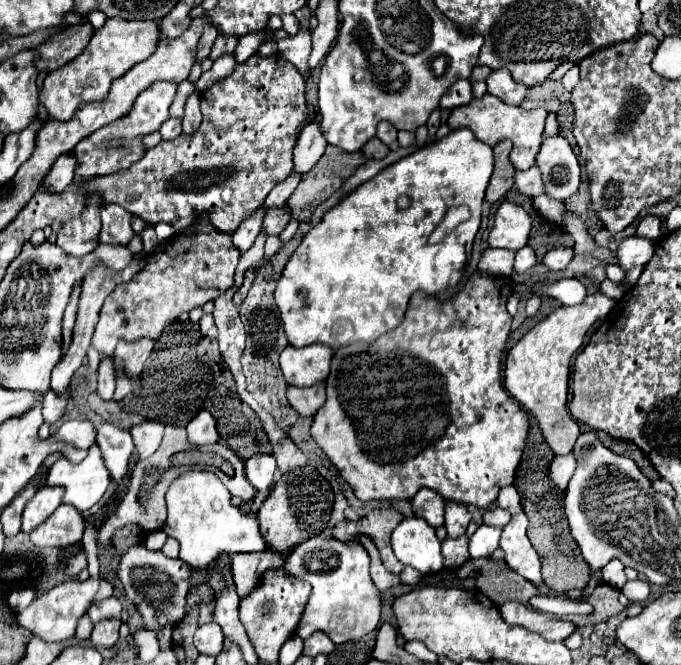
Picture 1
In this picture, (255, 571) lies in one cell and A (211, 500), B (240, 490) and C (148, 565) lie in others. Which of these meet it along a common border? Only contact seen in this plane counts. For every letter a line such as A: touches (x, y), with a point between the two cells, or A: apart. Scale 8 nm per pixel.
A: touches (248, 552)
B: apart
C: apart

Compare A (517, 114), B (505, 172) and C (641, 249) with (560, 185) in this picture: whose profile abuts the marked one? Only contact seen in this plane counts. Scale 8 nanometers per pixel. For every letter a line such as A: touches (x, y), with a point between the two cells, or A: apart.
A: touches (538, 150)
B: apart
C: apart

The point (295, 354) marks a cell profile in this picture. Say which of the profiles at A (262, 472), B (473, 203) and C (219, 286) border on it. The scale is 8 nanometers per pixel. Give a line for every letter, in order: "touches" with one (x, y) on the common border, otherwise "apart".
A: apart
B: touches (313, 344)
C: apart

